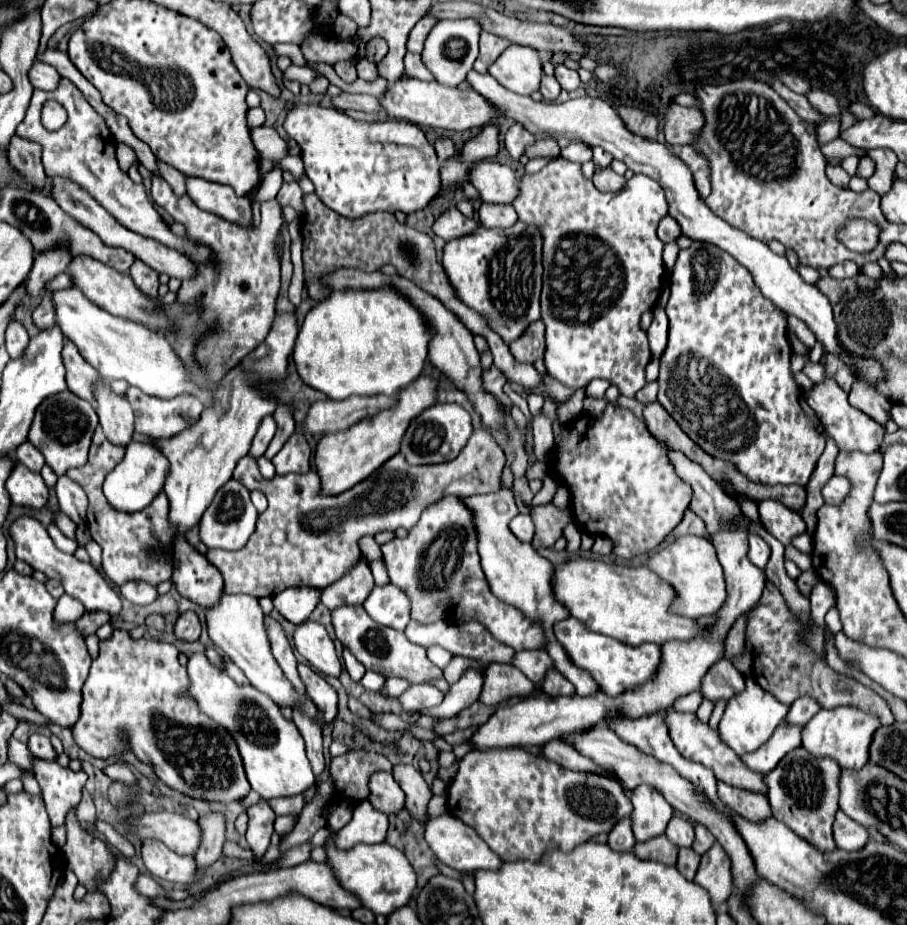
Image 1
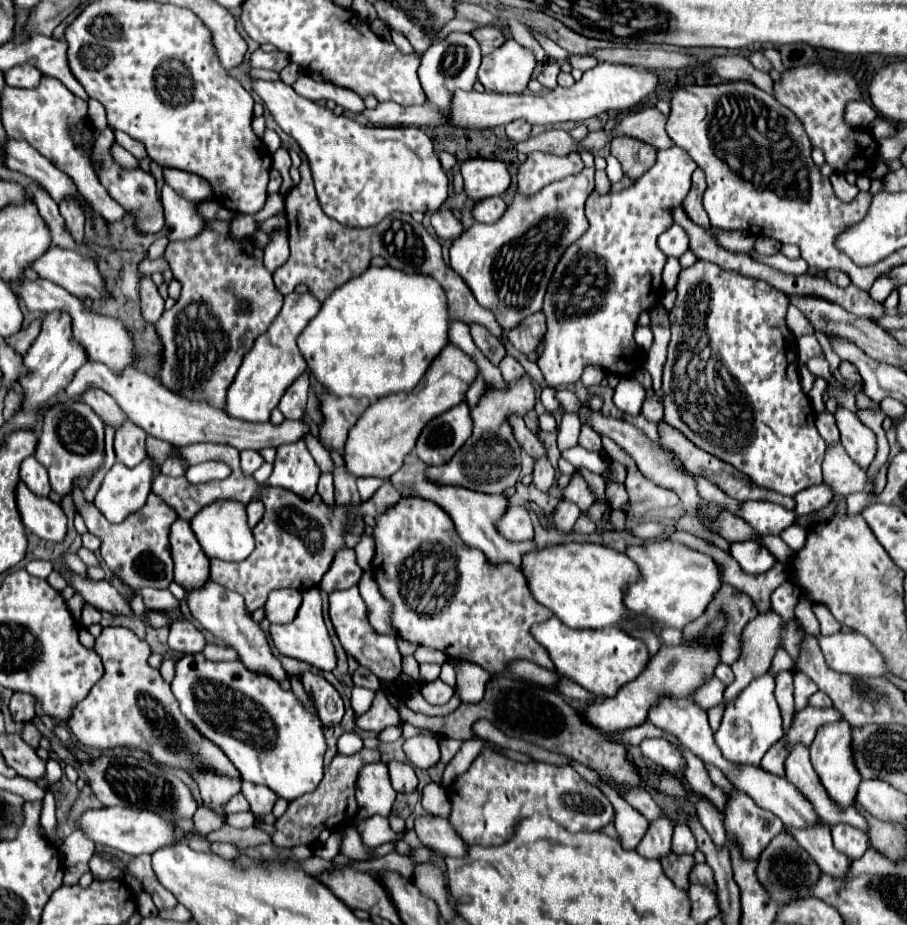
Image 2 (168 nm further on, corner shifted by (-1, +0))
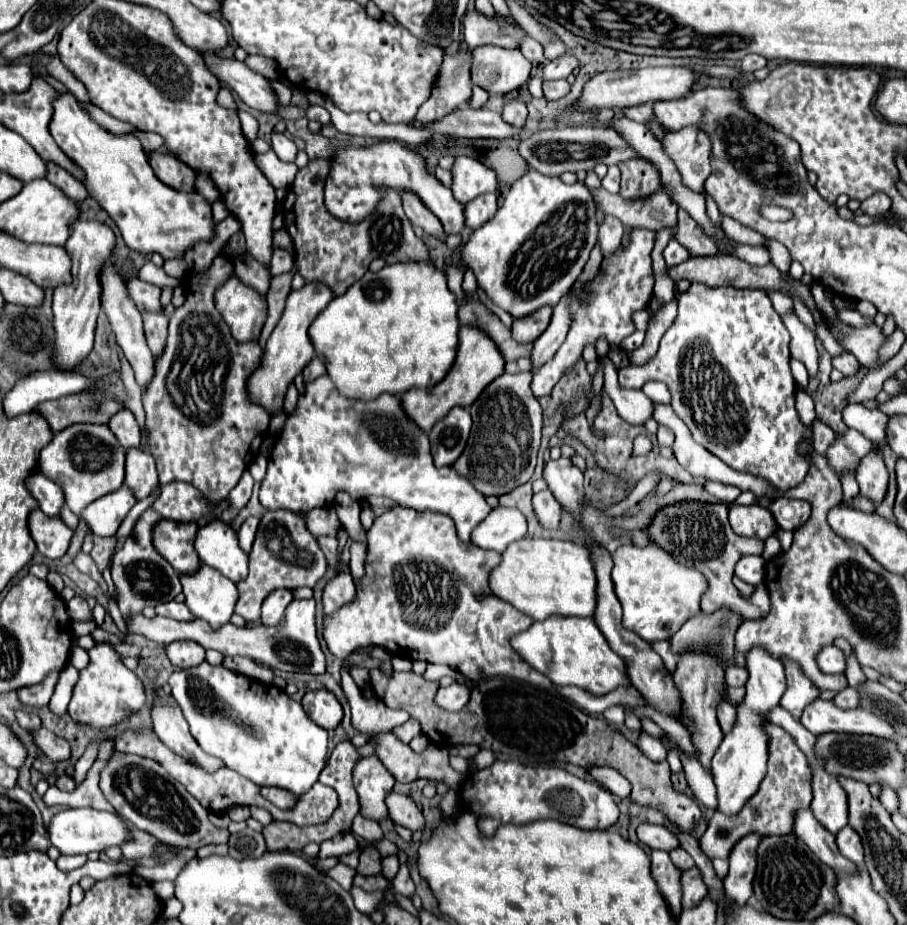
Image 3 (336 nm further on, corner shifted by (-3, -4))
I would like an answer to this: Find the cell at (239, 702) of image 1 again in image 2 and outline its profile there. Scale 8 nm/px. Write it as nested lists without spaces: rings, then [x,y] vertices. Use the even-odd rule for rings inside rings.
[[[203,653],[183,655],[175,663],[175,677],[171,681],[171,691],[179,701],[181,713],[209,739],[217,743],[221,751],[229,757],[241,779],[265,785],[273,789],[285,801],[293,801],[309,791],[315,791],[323,779],[323,755],[327,749],[323,737],[323,723],[315,713],[309,713],[305,705],[293,691],[281,689],[281,685],[265,675],[249,671],[241,661],[209,661]]]

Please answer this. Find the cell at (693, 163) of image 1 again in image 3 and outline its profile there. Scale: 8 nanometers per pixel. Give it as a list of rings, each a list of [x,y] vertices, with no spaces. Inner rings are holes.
[[[683,209],[679,211],[679,225],[677,225],[675,239],[679,239],[679,243],[683,243],[691,255],[715,255],[717,253],[717,245],[711,241],[705,229],[699,227],[695,219],[691,219],[691,215],[687,215],[687,211]]]

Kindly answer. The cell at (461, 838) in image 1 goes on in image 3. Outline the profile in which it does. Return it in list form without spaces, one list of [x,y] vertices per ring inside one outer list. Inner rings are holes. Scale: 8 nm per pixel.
[[[391,791],[387,797],[387,807],[389,807],[389,817],[395,823],[399,823],[411,831],[415,831],[415,829],[423,831],[425,829],[425,817],[423,817],[421,809],[413,803],[411,797]]]

